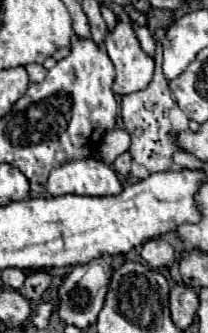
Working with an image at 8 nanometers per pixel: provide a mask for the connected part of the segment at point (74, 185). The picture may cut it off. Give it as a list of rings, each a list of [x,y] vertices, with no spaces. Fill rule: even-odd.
[[[96,158],[64,162],[50,172],[46,188],[52,196],[114,196],[122,192],[118,174],[108,164]]]

